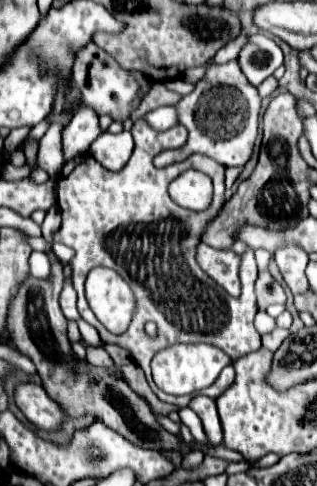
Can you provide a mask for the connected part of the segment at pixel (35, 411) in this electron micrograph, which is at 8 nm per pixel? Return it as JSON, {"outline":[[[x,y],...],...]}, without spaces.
{"outline":[[[20,385],[16,389],[16,405],[26,415],[26,419],[42,431],[60,431],[64,425],[60,407],[46,395],[42,385]]]}

